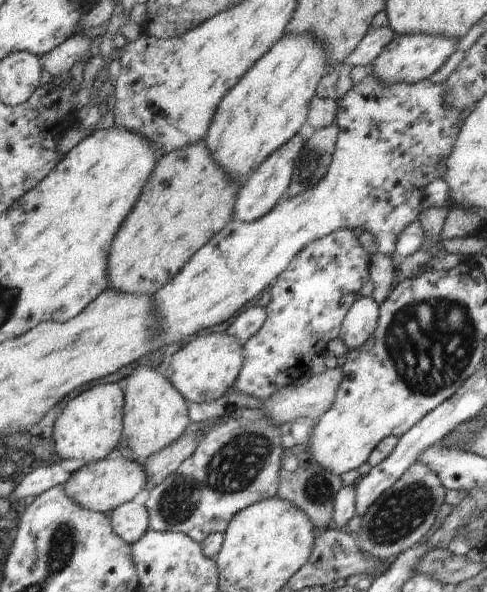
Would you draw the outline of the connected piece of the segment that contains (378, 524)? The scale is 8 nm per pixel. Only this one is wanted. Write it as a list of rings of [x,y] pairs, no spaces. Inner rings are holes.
[[[413,463],[402,477],[377,499],[361,517],[360,528],[354,533],[357,549],[379,561],[399,556],[416,545],[433,527],[438,511],[445,503],[446,490],[439,477],[425,464]]]

